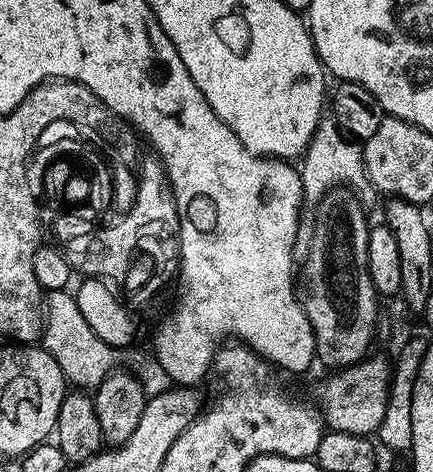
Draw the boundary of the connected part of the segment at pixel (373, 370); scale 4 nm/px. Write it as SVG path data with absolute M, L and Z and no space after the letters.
M373 356L332 371L332 376L320 386L317 408L330 431L365 437L378 433L389 402L393 364L383 356Z

